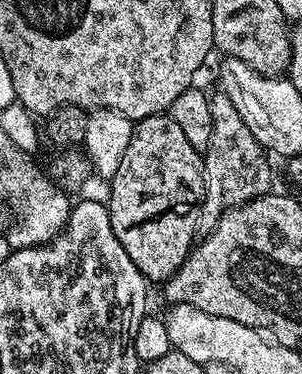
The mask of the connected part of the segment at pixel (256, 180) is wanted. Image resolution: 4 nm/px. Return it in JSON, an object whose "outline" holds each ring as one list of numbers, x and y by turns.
{"outline":[[216,92,210,98,210,112,213,113,213,132,210,134,209,146,202,151,204,199,200,201,200,215,196,221,196,233,200,236,209,234,216,227,216,221,233,206,260,198,273,189,269,155,258,144,258,140,254,140,254,132,246,128,242,116,238,116,238,108,230,104,223,92]]}

